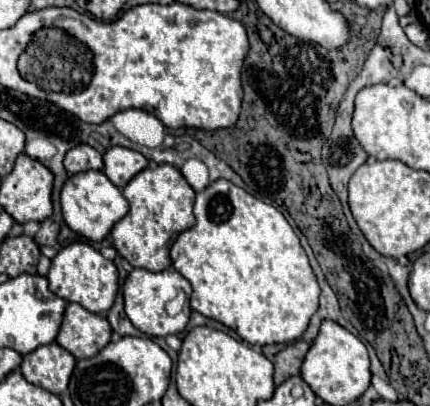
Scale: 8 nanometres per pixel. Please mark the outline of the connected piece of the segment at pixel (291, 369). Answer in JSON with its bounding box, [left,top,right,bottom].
[274,340,310,386]

